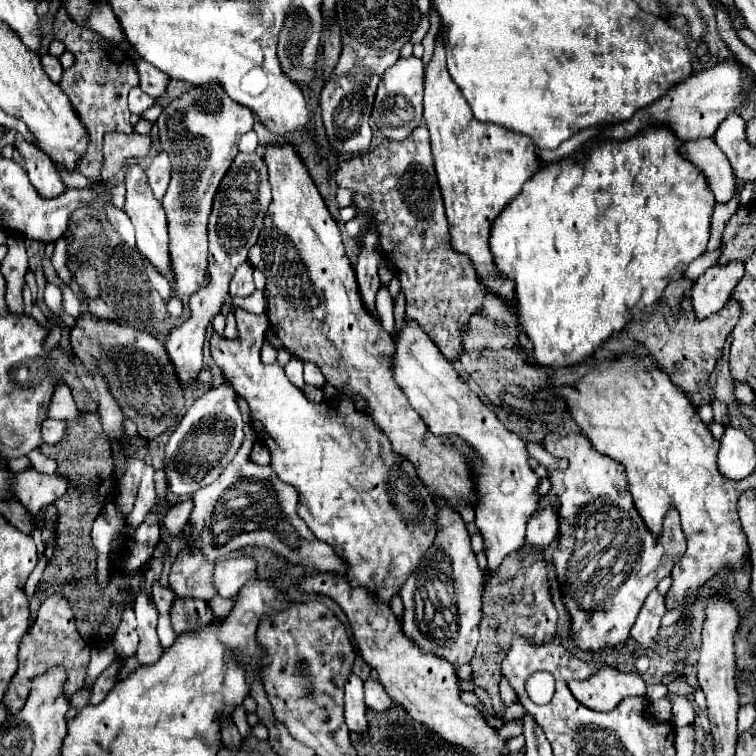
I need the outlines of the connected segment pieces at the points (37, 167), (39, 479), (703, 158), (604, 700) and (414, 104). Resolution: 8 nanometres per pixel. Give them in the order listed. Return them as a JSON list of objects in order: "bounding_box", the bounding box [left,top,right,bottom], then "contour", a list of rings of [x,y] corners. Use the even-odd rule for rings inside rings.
[{"bounding_box":[13,142,65,198],"contour":[[[29,142],[13,144],[13,148],[25,158],[25,170],[29,174],[29,180],[41,196],[55,198],[65,192],[65,186],[55,170],[53,160],[43,150]]]},{"bounding_box":[11,468,67,514],"contour":[[[27,468],[13,478],[11,488],[15,490],[19,502],[31,514],[37,514],[43,506],[49,506],[53,500],[59,498],[59,494],[65,492],[67,482],[59,474],[47,476],[47,474],[39,474],[35,468]]]},{"bounding_box":[683,138,737,204],"contour":[[[701,138],[685,142],[683,152],[695,166],[703,170],[717,202],[725,204],[737,196],[737,182],[729,174],[729,160],[721,154],[721,148],[713,142],[713,138]]]},{"bounding_box":[569,666,647,712],"contour":[[[611,666],[601,668],[587,680],[571,680],[569,690],[583,706],[597,712],[609,712],[625,698],[647,696],[647,686],[641,674],[625,674]]]},{"bounding_box":[373,56,425,142],"contour":[[[409,56],[405,60],[397,60],[395,66],[391,66],[377,88],[375,104],[373,104],[373,122],[377,130],[393,142],[399,142],[407,138],[423,120],[423,76],[425,76],[425,66],[419,58]]]}]

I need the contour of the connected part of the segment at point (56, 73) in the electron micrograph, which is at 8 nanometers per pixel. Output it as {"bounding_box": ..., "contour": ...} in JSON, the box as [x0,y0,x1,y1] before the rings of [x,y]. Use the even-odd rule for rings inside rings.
{"bounding_box":[41,54,63,82],"contour":[[[43,54],[41,56],[41,64],[43,64],[43,70],[45,74],[53,80],[53,82],[59,82],[61,80],[61,74],[63,74],[63,68],[61,68],[61,62],[57,56],[49,56],[49,54]]]}

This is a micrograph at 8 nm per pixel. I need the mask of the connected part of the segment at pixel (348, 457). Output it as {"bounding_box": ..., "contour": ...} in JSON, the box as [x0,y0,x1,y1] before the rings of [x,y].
{"bounding_box":[209,322,437,604],"contour":[[[255,322],[253,326],[249,326],[249,330],[239,332],[239,336],[233,338],[233,340],[223,338],[223,336],[219,336],[217,332],[213,332],[213,336],[211,336],[211,340],[209,340],[209,342],[211,342],[211,356],[213,356],[215,364],[219,366],[219,370],[223,372],[225,380],[235,388],[237,394],[241,394],[241,398],[247,400],[249,410],[251,410],[251,426],[253,426],[253,430],[257,432],[257,438],[259,438],[259,440],[263,440],[263,438],[271,438],[271,440],[273,440],[273,442],[263,442],[263,444],[265,444],[265,446],[269,448],[269,452],[271,452],[271,468],[273,468],[273,472],[275,472],[285,484],[291,484],[291,486],[299,492],[299,504],[297,504],[297,514],[299,514],[299,518],[311,528],[311,532],[313,532],[319,540],[323,540],[323,542],[327,542],[329,546],[333,546],[333,550],[337,550],[337,556],[343,556],[343,558],[347,560],[347,564],[349,564],[347,578],[349,578],[351,586],[365,586],[367,590],[375,592],[377,598],[379,598],[381,602],[389,604],[391,596],[397,594],[397,592],[401,590],[405,578],[409,578],[409,574],[417,568],[417,562],[419,562],[421,554],[433,544],[433,534],[435,534],[433,520],[437,518],[437,508],[435,508],[433,496],[431,496],[429,488],[419,480],[419,476],[417,476],[417,472],[415,472],[415,466],[409,464],[407,458],[403,458],[403,456],[399,456],[399,454],[393,452],[389,438],[383,436],[381,428],[373,422],[371,416],[357,412],[355,406],[353,406],[349,400],[311,402],[311,400],[305,398],[303,390],[299,390],[297,386],[293,386],[293,384],[289,382],[289,378],[285,376],[285,372],[281,370],[281,366],[265,366],[265,364],[261,362],[261,358],[259,358],[259,352],[261,352],[261,346],[263,346],[263,334],[265,334],[265,326],[261,326],[261,324],[257,324],[257,322]]]}

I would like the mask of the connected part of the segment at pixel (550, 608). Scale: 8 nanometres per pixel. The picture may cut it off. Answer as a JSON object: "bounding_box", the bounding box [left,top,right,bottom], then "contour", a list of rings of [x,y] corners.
{"bounding_box":[471,554,557,688],"contour":[[[509,554],[503,558],[495,572],[489,572],[489,580],[483,584],[483,618],[479,622],[481,640],[471,660],[473,682],[479,688],[499,688],[503,678],[501,662],[507,654],[511,634],[531,636],[533,644],[545,644],[555,636],[557,610],[549,596],[549,580],[543,562],[543,554]]]}

